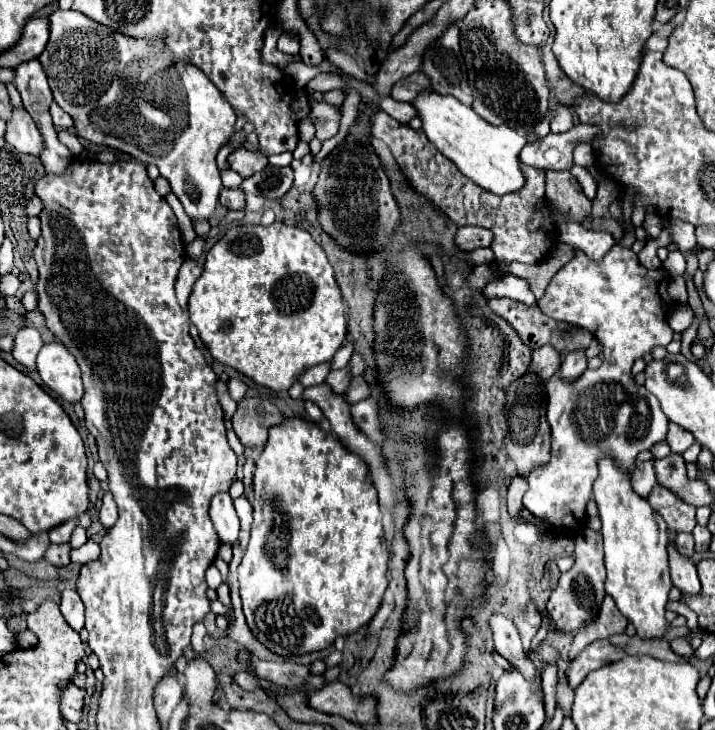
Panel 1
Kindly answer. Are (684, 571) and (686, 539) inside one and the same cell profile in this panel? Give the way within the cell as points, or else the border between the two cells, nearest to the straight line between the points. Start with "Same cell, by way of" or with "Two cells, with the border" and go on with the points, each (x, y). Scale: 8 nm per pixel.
Two cells, with the border (673, 540), (673, 542), (675, 543), (675, 548), (678, 548), (678, 551), (683, 556), (693, 559)

